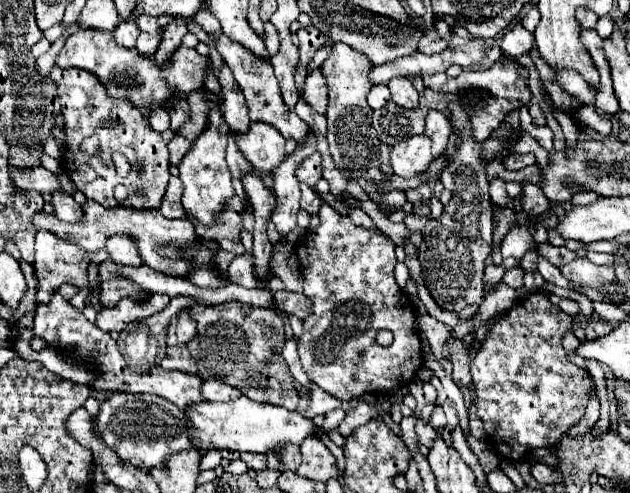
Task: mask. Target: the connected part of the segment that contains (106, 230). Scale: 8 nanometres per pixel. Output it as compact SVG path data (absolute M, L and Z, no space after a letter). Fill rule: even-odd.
M87 200L83 204L83 220L77 222L77 224L67 224L67 222L61 222L57 220L55 216L47 216L47 214L37 214L35 216L35 228L37 230L49 230L53 234L57 234L59 238L73 238L83 250L103 250L105 248L105 242L111 234L131 234L131 238L135 238L135 244L137 244L137 250L139 250L139 256L143 258L143 262L151 268L151 270L157 270L157 272L163 272L167 276L179 276L179 278L189 278L191 272L195 270L211 270L215 272L219 278L221 278L221 284L229 284L231 280L227 278L227 274L221 274L215 266L215 250L207 250L207 246L199 246L199 236L195 234L195 226L191 224L191 220L187 218L181 218L181 220L169 220L165 218L159 210L133 210L133 208L123 208L123 206L117 206L117 208L103 208L101 204L93 202L93 200ZM159 246L179 246L179 250L191 250L195 254L195 258L191 258L191 262L183 262L183 258L163 258L157 248Z

